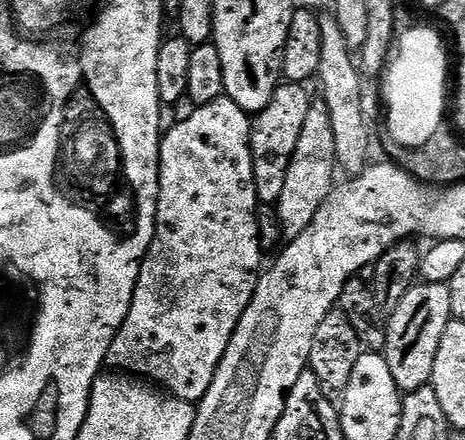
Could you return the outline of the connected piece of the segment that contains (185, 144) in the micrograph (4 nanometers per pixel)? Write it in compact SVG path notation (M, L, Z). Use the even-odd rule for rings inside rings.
M226 95L213 99L213 103L198 106L190 120L185 123L174 123L171 130L162 134L159 142L159 202L155 216L155 238L137 279L137 287L133 295L133 303L125 323L119 328L119 333L113 339L111 349L107 352L106 364L116 370L142 377L192 403L203 400L213 383L213 375L217 375L217 367L229 347L229 339L233 339L233 331L245 315L249 303L255 294L255 284L259 282L261 273L259 264L263 261L265 250L259 242L259 207L260 199L253 175L253 155L251 154L251 122L252 118L244 109L237 107L233 99Z

